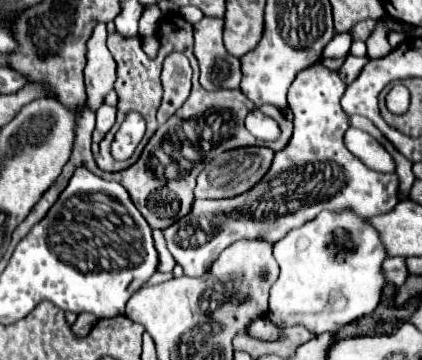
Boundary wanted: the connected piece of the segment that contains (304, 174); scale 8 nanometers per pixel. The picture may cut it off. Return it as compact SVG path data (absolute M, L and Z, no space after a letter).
M320 61L302 69L288 89L288 105L294 113L294 135L288 145L274 155L274 161L268 173L254 185L254 189L232 197L232 199L196 199L192 203L192 211L178 219L174 225L164 229L164 237L168 243L170 253L174 255L176 263L184 267L184 275L188 277L202 277L210 265L218 259L218 255L240 239L258 239L258 241L278 241L288 231L302 227L304 223L312 221L320 211L354 211L356 215L368 219L374 215L382 215L394 209L398 203L398 177L394 173L376 173L366 169L346 147L342 141L344 131L348 129L348 115L340 107L340 97L346 89L346 83L338 77L338 73L326 69Z

